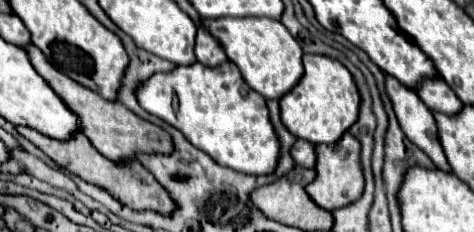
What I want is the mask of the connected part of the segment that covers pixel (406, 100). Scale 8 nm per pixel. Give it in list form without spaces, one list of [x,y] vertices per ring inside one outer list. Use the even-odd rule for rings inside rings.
[[[386,76],[386,92],[394,104],[394,112],[398,116],[398,122],[404,130],[404,134],[430,156],[430,160],[436,164],[438,170],[452,172],[444,150],[438,140],[438,128],[432,112],[428,106],[420,100],[416,92],[406,88],[404,84],[396,82],[396,78]]]

